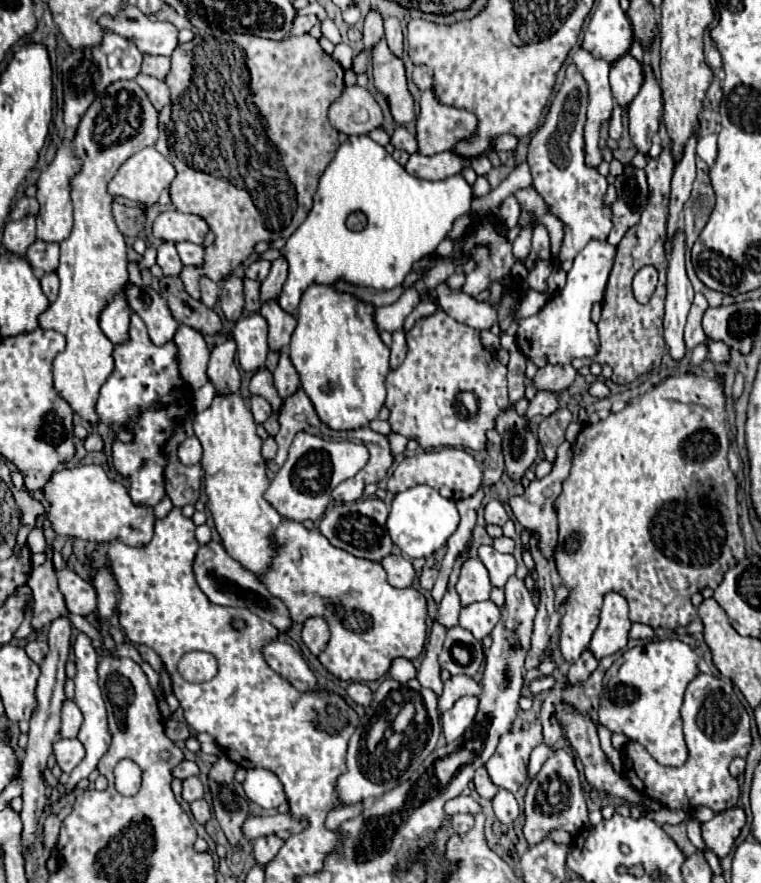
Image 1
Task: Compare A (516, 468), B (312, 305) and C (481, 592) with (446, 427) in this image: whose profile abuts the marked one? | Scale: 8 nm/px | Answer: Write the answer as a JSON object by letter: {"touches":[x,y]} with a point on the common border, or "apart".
{"A":{"touches":[500,414]},"B":{"touches":[385,387]},"C":"apart"}

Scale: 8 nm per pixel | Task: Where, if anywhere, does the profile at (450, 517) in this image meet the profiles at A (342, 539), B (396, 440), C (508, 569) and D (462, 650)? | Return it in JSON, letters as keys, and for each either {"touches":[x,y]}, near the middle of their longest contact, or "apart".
{"A":{"touches":[387,530]},"B":"apart","C":"apart","D":"apart"}

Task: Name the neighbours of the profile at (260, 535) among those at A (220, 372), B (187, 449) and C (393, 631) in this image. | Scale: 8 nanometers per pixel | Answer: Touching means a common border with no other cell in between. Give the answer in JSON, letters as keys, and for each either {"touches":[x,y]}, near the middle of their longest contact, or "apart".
{"A":{"touches":[227,394]},"B":{"touches":[201,446]},"C":{"touches":[275,547]}}

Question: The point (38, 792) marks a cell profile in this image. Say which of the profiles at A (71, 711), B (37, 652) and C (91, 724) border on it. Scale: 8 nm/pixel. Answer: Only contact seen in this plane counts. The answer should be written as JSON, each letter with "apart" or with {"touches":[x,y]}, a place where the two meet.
{"A":{"touches":[59,717]},"B":{"touches":[46,653]},"C":{"touches":[71,648]}}

